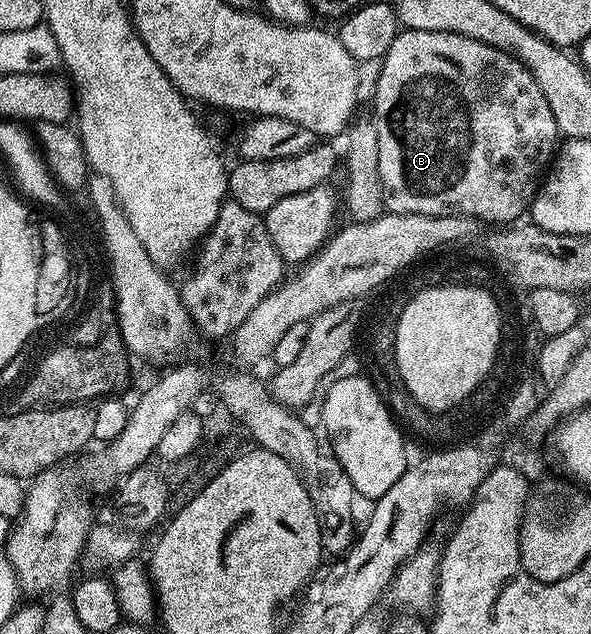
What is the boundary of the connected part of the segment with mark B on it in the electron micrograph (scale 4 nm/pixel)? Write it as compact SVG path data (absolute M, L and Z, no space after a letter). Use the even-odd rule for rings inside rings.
M406 29L400 30L395 36L393 45L389 45L387 54L381 60L381 66L383 68L379 71L379 80L375 83L373 122L380 149L380 181L383 182L386 210L397 215L466 215L476 221L484 219L485 222L491 223L487 225L511 225L522 220L519 218L528 214L561 139L557 121L553 121L553 109L549 109L549 101L545 101L541 85L537 85L527 66L493 45L461 37L452 31Z

